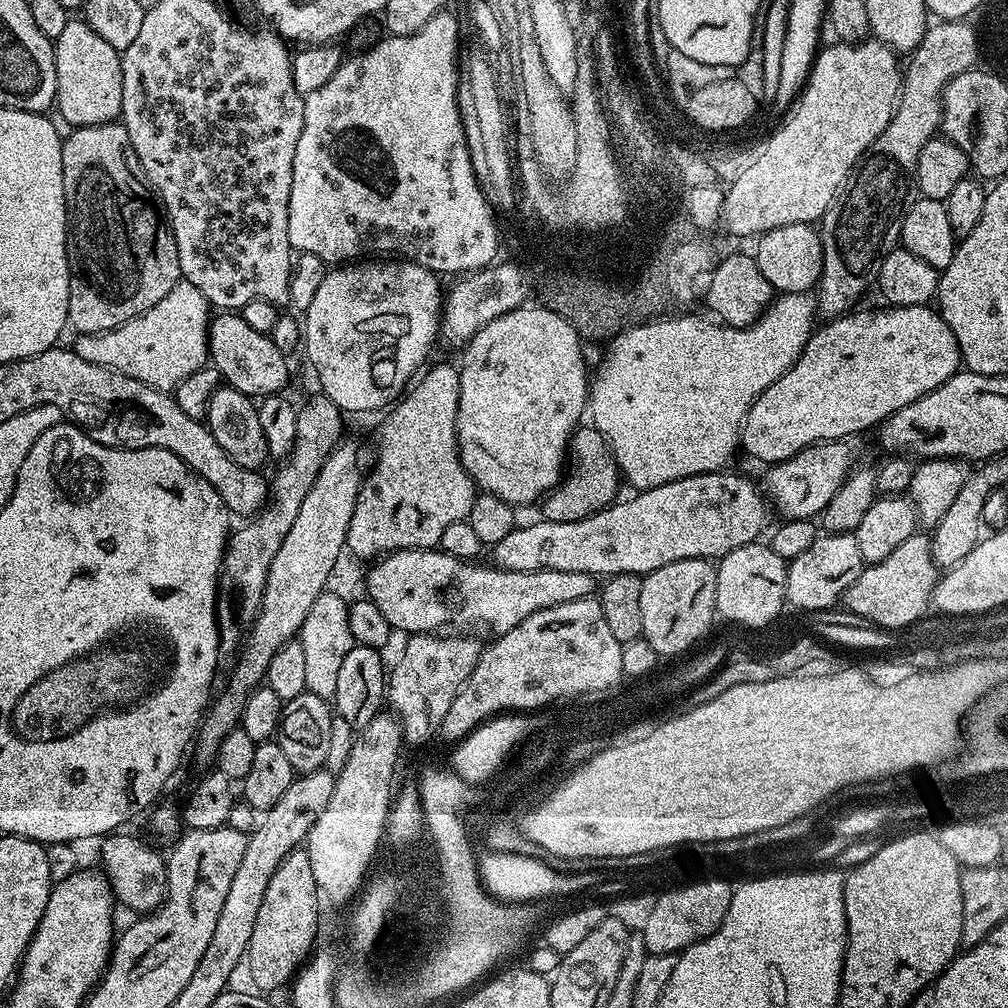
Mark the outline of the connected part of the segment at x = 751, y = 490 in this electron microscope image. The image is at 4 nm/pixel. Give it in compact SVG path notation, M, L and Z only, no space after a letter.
M721 470L719 472L703 472L697 476L687 476L686 478L678 478L674 482L670 482L666 486L654 486L653 488L645 488L635 493L633 500L621 499L619 502L613 502L607 508L603 508L601 512L595 512L593 516L587 516L585 520L578 522L550 522L549 520L537 519L537 524L528 524L525 526L517 526L510 534L506 534L506 538L502 538L502 542L498 542L491 549L495 567L505 568L506 570L570 570L571 572L585 572L597 578L607 578L610 576L621 576L622 574L630 574L631 576L645 577L649 572L658 570L662 566L666 566L670 562L682 562L683 560L712 560L730 554L734 550L738 550L738 546L746 546L747 544L757 543L761 539L760 536L764 532L764 527L768 524L768 512L770 513L770 504L766 499L763 491L759 487L756 488L744 476L739 476L733 470Z

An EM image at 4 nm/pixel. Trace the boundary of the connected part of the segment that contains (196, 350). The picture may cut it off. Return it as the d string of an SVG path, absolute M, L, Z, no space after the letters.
M181 282L150 310L127 320L122 326L108 332L89 332L77 335L75 352L86 362L116 368L138 382L146 382L161 390L174 390L190 374L209 363L208 329L210 327L210 305L198 290L198 286Z

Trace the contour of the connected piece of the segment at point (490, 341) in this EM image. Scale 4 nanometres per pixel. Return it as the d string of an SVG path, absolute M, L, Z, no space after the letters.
M521 306L494 318L474 339L469 340L464 352L464 364L460 368L460 397L458 398L458 418L456 419L456 440L460 443L460 461L468 473L472 475L477 489L494 494L508 504L532 504L548 495L560 483L566 472L566 457L570 452L572 433L581 423L580 415L585 415L590 404L590 368L584 365L584 352L580 349L582 339L574 326L552 308L539 306L528 308Z

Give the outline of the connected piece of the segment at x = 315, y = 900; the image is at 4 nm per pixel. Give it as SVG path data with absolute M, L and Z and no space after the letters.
M295 848L278 866L274 878L270 878L270 886L262 894L262 906L258 906L258 918L254 918L254 934L250 934L246 968L248 964L261 993L269 994L288 984L313 955L316 935L320 932L320 904L322 897L314 882L314 870L310 870L307 851Z

